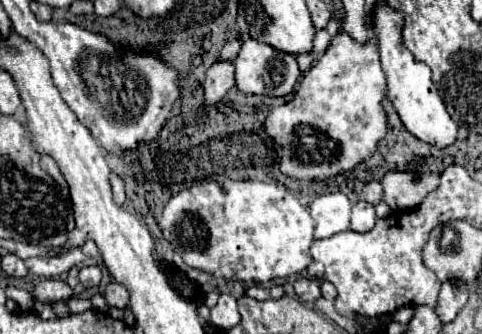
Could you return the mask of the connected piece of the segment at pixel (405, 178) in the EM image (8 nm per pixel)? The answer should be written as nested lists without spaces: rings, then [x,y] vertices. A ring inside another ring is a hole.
[[[389,173],[381,179],[383,185],[383,201],[393,211],[411,209],[411,205],[419,205],[427,193],[439,187],[439,175],[425,173],[421,179],[415,179],[411,173]]]

